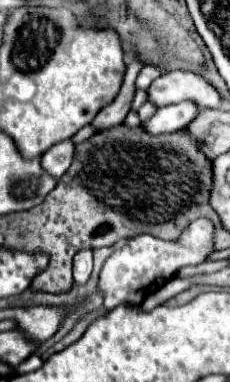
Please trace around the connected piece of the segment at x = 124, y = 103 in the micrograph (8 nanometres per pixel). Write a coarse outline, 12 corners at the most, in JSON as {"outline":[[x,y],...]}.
{"outline":[[132,59],[120,93],[92,121],[102,131],[124,123],[144,63]]}

